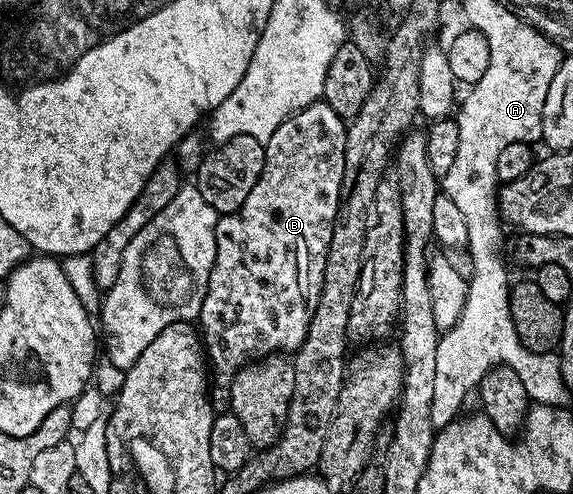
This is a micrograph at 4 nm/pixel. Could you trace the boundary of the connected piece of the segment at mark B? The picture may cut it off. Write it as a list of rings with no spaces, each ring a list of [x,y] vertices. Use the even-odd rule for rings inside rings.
[[[324,101],[308,105],[292,117],[285,119],[280,125],[280,129],[276,129],[276,133],[272,133],[272,137],[264,144],[266,149],[264,169],[256,181],[256,185],[252,185],[252,193],[248,193],[248,197],[244,197],[244,205],[240,205],[240,209],[236,209],[231,215],[219,218],[216,225],[216,261],[212,265],[212,273],[200,316],[200,334],[204,340],[204,350],[213,374],[215,371],[218,375],[232,377],[240,367],[246,366],[247,363],[257,360],[267,353],[293,353],[304,341],[304,337],[308,333],[308,325],[312,321],[312,313],[316,313],[316,305],[320,301],[320,289],[324,285],[326,254],[328,253],[328,245],[332,241],[334,222],[338,216],[340,189],[344,181],[346,129],[347,124],[338,116],[336,109],[332,109]]]

